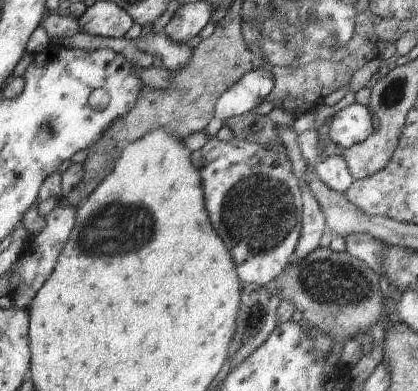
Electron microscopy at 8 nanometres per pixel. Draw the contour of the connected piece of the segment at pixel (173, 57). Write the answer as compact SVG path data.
M163 32L146 35L143 39L135 39L133 44L145 53L153 57L159 57L163 62L163 68L171 73L179 71L187 65L192 55L188 44L179 45L171 41Z

